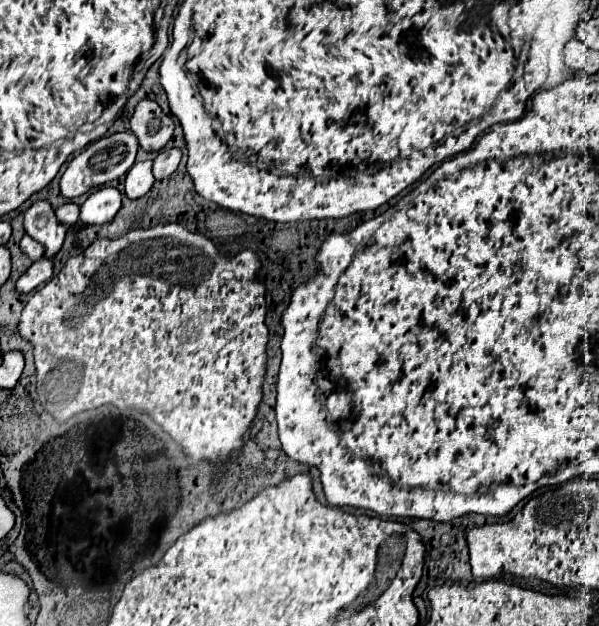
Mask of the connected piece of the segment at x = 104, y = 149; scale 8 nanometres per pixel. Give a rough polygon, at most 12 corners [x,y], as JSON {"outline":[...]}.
{"outline":[[129,132],[81,150],[61,176],[67,200],[133,166],[139,142]]}

